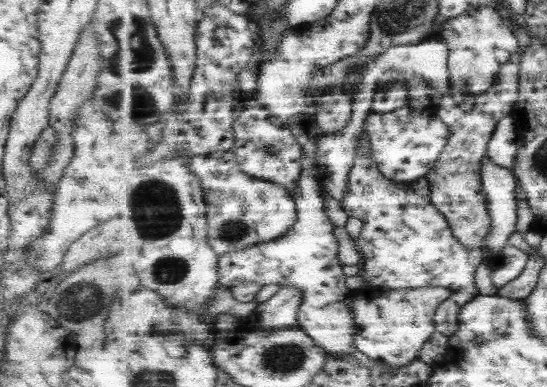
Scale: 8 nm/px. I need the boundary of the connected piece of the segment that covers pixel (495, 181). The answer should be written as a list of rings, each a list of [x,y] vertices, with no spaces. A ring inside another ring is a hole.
[[[489,157],[483,166],[483,184],[494,221],[493,232],[486,238],[490,250],[503,251],[511,235],[517,232],[519,222],[519,200],[517,200],[516,178],[511,169],[502,169]]]

